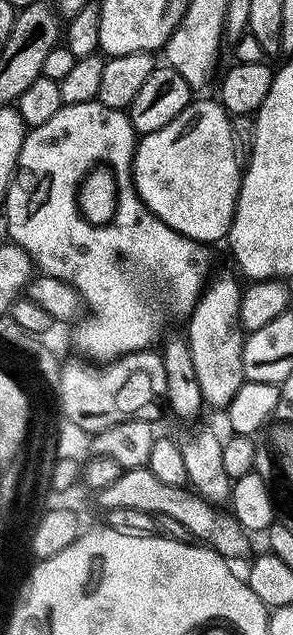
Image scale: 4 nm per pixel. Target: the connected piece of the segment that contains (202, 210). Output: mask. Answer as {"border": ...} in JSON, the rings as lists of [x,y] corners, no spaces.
{"border":[[[195,98],[185,106],[185,110],[181,110],[181,114],[177,114],[173,122],[169,122],[161,130],[146,133],[135,146],[133,175],[139,199],[145,202],[148,210],[157,214],[157,218],[161,218],[161,222],[204,246],[214,245],[214,240],[219,240],[222,236],[224,239],[230,233],[235,207],[239,201],[241,170],[236,165],[231,121],[232,117],[218,99]]]}

